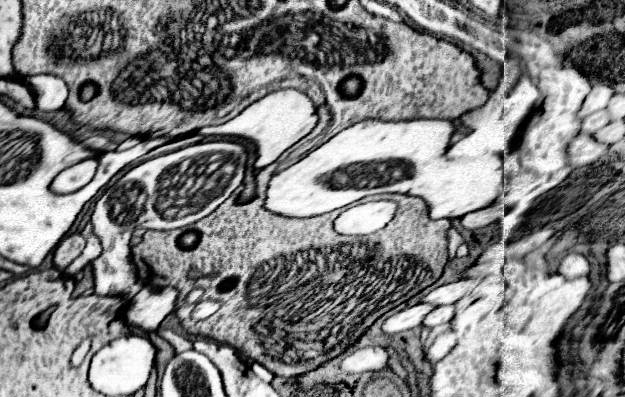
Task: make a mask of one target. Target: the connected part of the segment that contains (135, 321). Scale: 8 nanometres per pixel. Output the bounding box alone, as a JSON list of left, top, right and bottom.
[128,286,178,330]

